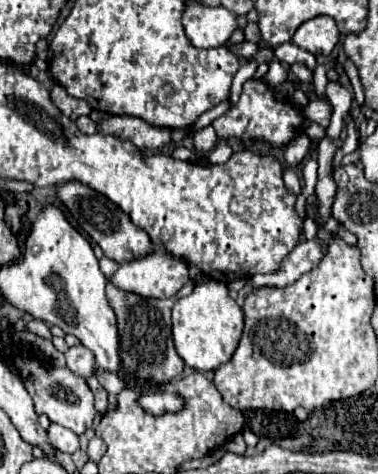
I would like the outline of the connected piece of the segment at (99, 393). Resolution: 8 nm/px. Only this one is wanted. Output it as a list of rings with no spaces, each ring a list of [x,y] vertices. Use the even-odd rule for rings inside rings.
[[[96,376],[88,378],[88,386],[92,388],[92,392],[94,392],[94,396],[96,396],[96,410],[98,410],[100,414],[104,414],[106,408],[108,408],[108,392],[100,386],[100,382],[98,382]]]

